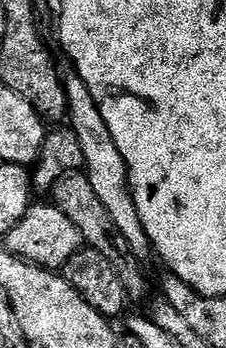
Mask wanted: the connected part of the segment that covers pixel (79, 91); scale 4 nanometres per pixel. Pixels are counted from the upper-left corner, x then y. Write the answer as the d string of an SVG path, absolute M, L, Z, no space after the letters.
M77 74L65 75L66 109L68 124L76 132L80 140L80 149L84 151L86 161L84 173L92 183L96 196L104 203L108 216L112 216L116 228L120 228L120 236L128 240L128 248L139 260L151 257L152 247L148 240L148 232L144 232L144 224L140 220L140 212L134 203L134 192L128 176L128 168L124 164L124 156L120 156L120 148L116 148L116 140L112 140L112 132L108 132L108 124L104 124L104 116L100 116L100 108L96 108L96 100L92 100L92 92L88 92L88 84L80 80Z

